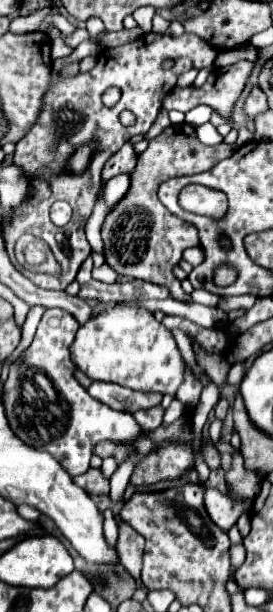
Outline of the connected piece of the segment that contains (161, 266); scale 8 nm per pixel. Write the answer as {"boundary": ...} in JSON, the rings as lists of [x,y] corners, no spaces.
{"boundary":[[[179,123],[179,125],[169,125],[159,137],[149,141],[149,147],[139,155],[137,167],[131,173],[131,189],[125,195],[125,199],[107,215],[101,235],[103,235],[103,243],[105,243],[105,263],[111,265],[119,275],[129,275],[141,281],[149,281],[161,287],[167,287],[171,297],[177,301],[185,301],[191,303],[191,295],[187,295],[181,289],[181,281],[171,273],[171,269],[181,261],[181,253],[191,247],[191,245],[199,245],[199,237],[197,237],[197,229],[195,225],[175,217],[173,213],[169,213],[161,201],[157,201],[157,185],[161,185],[161,181],[167,181],[169,177],[179,177],[179,175],[193,175],[193,173],[201,173],[207,171],[211,167],[215,167],[219,161],[227,159],[231,153],[235,151],[235,145],[227,145],[227,143],[219,143],[215,147],[207,147],[203,145],[197,135],[195,135],[195,127],[189,123]]]}

